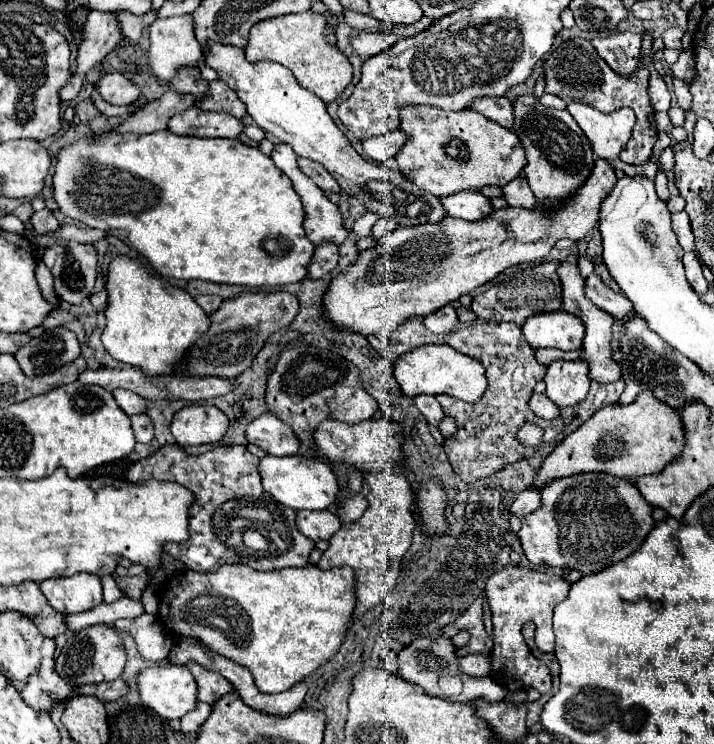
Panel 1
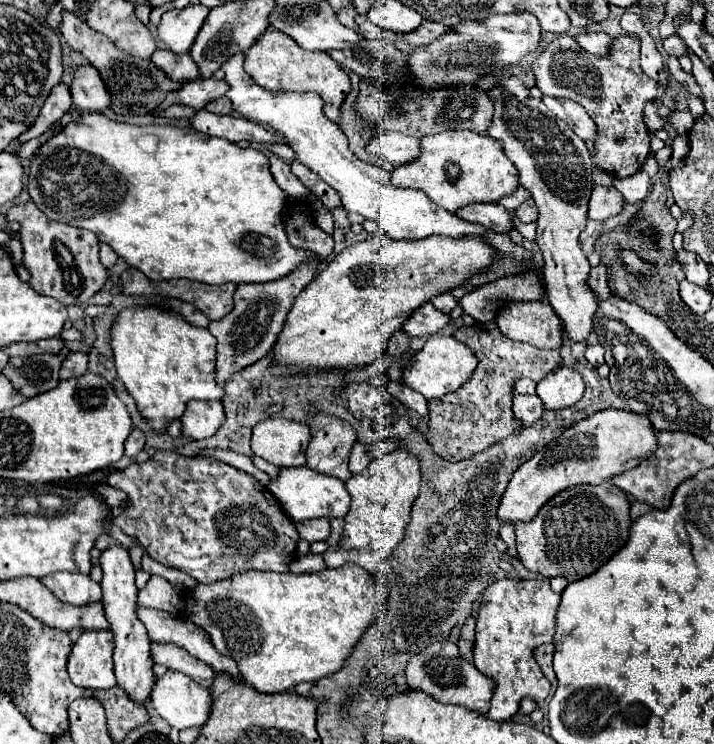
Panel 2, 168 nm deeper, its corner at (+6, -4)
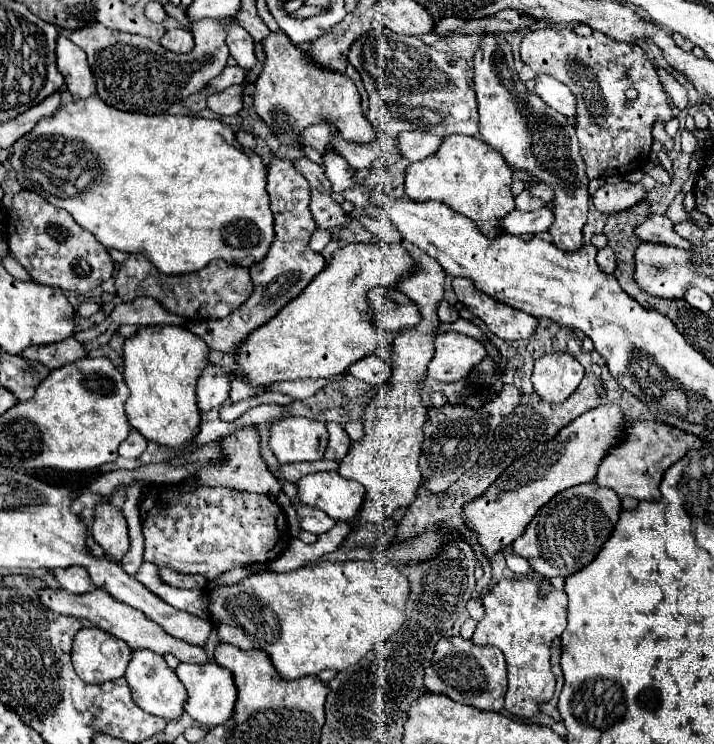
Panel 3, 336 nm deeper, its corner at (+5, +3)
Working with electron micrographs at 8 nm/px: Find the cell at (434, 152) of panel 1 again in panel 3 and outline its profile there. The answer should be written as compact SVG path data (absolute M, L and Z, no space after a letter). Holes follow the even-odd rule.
M451 135L439 151L421 163L411 163L405 173L405 193L413 201L441 201L453 211L477 223L485 237L495 237L501 229L501 219L515 209L511 195L513 173L503 157L477 137Z

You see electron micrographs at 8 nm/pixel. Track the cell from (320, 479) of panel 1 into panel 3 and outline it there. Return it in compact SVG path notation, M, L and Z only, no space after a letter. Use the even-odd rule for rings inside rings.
M337 471L311 473L297 481L299 499L305 505L325 511L335 521L351 521L361 511L365 489L357 481L343 479Z

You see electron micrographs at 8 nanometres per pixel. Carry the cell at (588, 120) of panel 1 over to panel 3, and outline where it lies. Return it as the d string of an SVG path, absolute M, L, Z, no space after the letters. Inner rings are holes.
M541 73L541 75L535 77L535 89L533 91L551 109L555 109L561 115L573 119L573 115L575 115L575 97L573 97L571 89L567 89L567 85L563 85L561 81L555 81L551 75Z

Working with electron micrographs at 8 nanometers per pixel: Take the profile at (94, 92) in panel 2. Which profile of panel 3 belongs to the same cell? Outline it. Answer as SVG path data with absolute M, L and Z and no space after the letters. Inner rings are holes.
M65 35L57 39L57 69L65 77L65 85L75 99L85 99L95 95L95 77L87 65L83 49L71 43Z

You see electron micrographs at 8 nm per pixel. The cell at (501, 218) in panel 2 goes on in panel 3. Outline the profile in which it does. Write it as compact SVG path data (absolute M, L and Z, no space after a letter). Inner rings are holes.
M545 205L539 211L531 211L531 213L523 213L523 211L515 209L501 223L503 223L505 231L511 235L523 235L523 233L535 235L541 231L547 231L553 221L555 221L553 209L551 209L551 205Z

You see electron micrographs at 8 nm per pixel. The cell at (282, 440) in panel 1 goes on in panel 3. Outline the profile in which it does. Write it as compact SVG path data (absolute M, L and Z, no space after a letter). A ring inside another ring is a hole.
M283 417L271 427L271 449L279 463L319 461L327 449L327 427L307 417Z

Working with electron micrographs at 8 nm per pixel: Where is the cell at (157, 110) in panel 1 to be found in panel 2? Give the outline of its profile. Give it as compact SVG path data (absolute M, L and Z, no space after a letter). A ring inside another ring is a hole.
M200 78L200 80L192 80L186 82L182 88L178 88L174 94L180 100L180 104L190 106L194 110L202 110L208 102L224 96L228 90L224 80L214 80L214 78Z

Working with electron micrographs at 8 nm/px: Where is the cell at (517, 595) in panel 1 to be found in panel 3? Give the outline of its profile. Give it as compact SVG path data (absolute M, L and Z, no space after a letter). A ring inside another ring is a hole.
M531 577L501 579L485 597L485 617L477 623L473 643L499 647L507 663L509 689L505 693L505 709L517 717L533 717L541 703L547 703L555 693L555 677L551 673L551 641L567 627L565 593L553 589L547 599L539 597L539 581Z

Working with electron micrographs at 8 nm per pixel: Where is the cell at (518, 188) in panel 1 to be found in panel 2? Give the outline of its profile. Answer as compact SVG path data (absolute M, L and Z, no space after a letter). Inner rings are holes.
M526 200L526 202L522 202L518 208L516 208L516 218L520 220L520 222L536 222L536 218L538 218L538 210L534 208L534 200Z

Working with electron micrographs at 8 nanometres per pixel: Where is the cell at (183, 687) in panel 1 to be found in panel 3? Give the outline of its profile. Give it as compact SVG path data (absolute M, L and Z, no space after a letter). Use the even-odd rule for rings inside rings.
M207 661L207 663L179 663L175 673L189 693L185 713L191 715L199 725L217 727L217 725L223 725L227 719L231 719L233 709L235 709L235 701L237 701L237 685L235 685L235 677L231 677L229 669L219 667L213 661Z

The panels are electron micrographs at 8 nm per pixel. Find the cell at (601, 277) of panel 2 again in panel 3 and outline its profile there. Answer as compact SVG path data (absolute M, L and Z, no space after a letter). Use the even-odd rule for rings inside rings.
M603 247L597 253L597 265L603 273L613 273L615 271L615 253L609 247Z

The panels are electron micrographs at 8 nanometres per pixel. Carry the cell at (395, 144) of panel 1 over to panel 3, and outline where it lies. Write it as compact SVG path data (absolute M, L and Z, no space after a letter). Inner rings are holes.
M407 131L399 135L399 149L409 163L415 163L433 155L441 143L443 143L443 137L421 133L421 131Z

